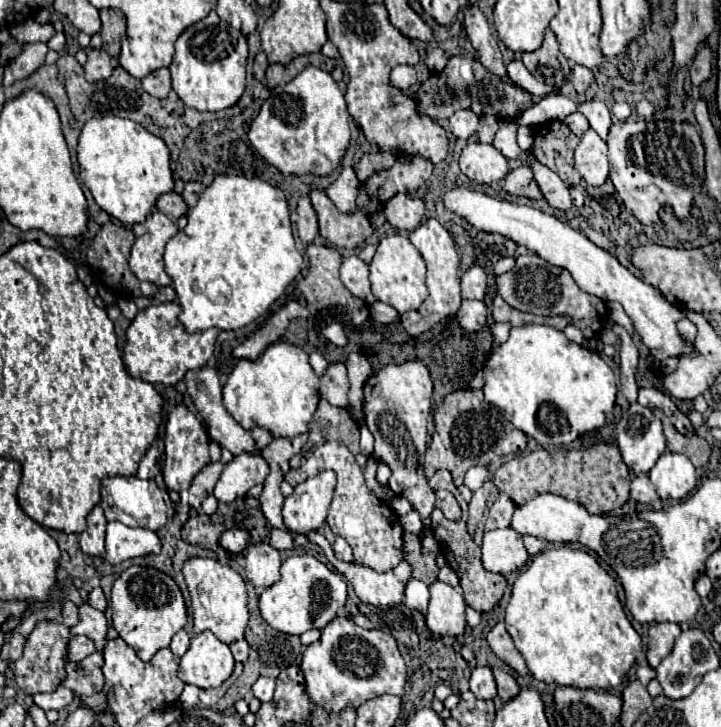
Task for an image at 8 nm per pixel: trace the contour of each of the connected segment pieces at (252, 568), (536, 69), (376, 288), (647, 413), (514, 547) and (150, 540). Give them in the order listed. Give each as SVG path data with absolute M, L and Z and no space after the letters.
M250 543L246 547L246 577L256 587L270 587L280 579L280 553L268 543Z
M546 29L546 37L540 49L522 55L522 63L538 81L554 87L560 87L564 79L570 75L568 61L566 57L562 57L552 29Z
M388 235L380 239L376 255L370 263L370 281L372 281L372 293L378 297L378 301L392 305L398 313L416 311L428 297L428 289L424 283L426 281L424 259L420 251L408 241L408 237L402 235Z
M632 403L616 425L616 443L634 473L648 473L666 449L662 421L648 407Z
M512 527L494 529L484 533L482 543L482 563L488 571L508 575L528 561L528 553L522 545L522 535Z
M110 521L106 527L106 555L104 559L118 565L126 559L160 553L160 539L154 531L142 527L128 527L120 521Z

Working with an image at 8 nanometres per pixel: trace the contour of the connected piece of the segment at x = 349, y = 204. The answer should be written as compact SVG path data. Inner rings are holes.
M348 165L340 171L340 175L336 177L336 181L326 189L328 197L334 201L334 205L344 211L344 213L350 213L354 209L354 203L356 203L356 193L358 193L358 177L354 173L354 169Z

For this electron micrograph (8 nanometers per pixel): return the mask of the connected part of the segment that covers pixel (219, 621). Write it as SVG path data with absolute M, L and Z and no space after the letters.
M192 557L184 563L182 575L190 593L194 633L198 635L202 631L212 631L220 641L228 645L236 639L242 639L248 625L248 595L240 573L212 557Z

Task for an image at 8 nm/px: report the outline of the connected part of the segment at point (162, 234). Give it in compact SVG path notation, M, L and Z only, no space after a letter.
M158 209L146 217L144 225L146 233L134 241L128 257L130 269L140 281L152 281L158 287L172 285L172 279L164 271L162 255L166 243L178 233L178 227Z

